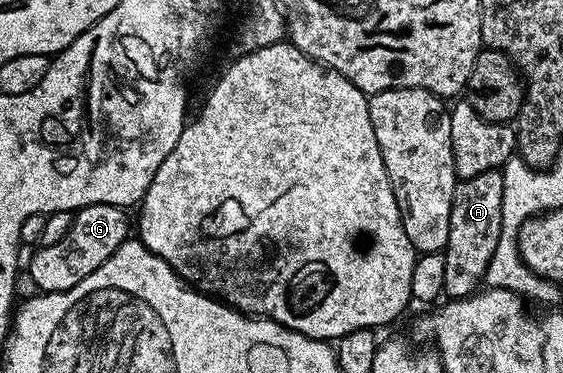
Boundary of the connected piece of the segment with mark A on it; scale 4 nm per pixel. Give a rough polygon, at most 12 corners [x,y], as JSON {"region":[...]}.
{"region":[[503,173],[459,180],[444,293],[484,283],[501,238]]}

